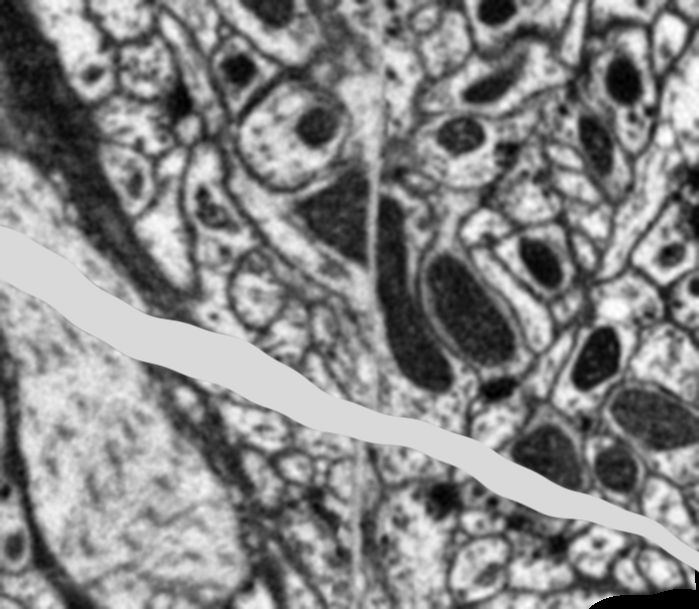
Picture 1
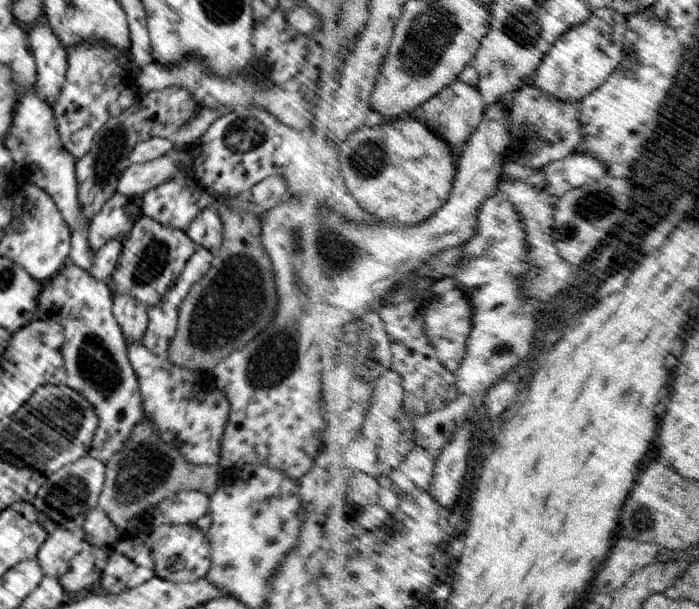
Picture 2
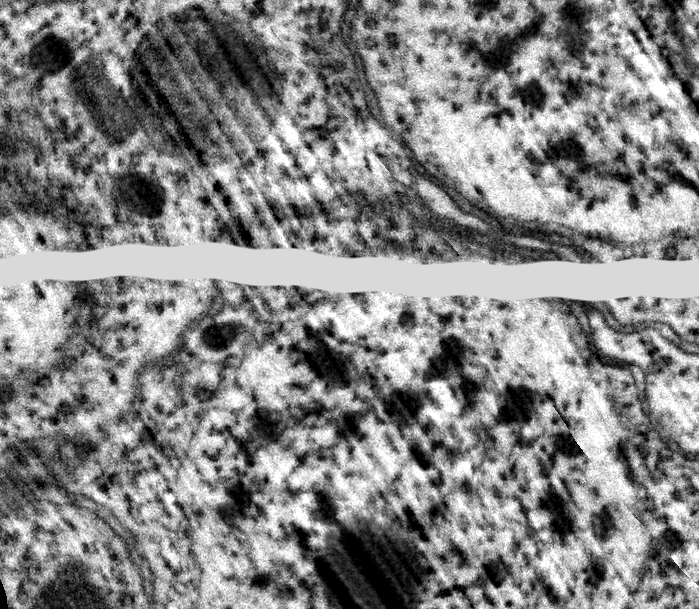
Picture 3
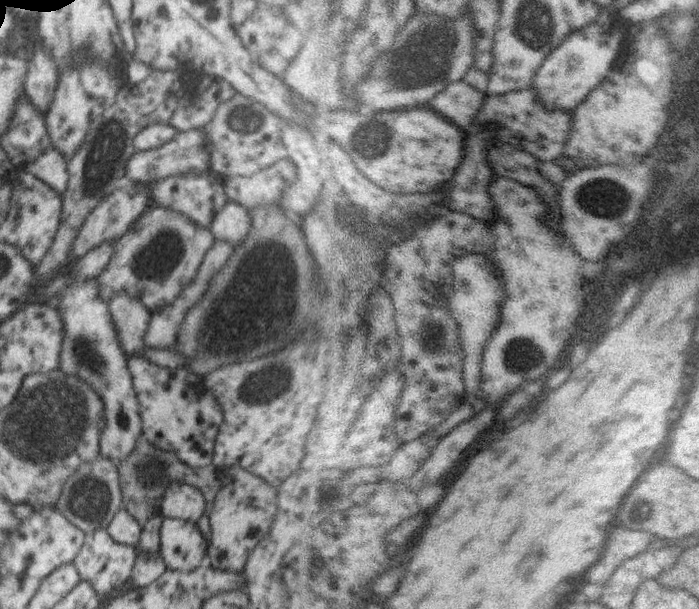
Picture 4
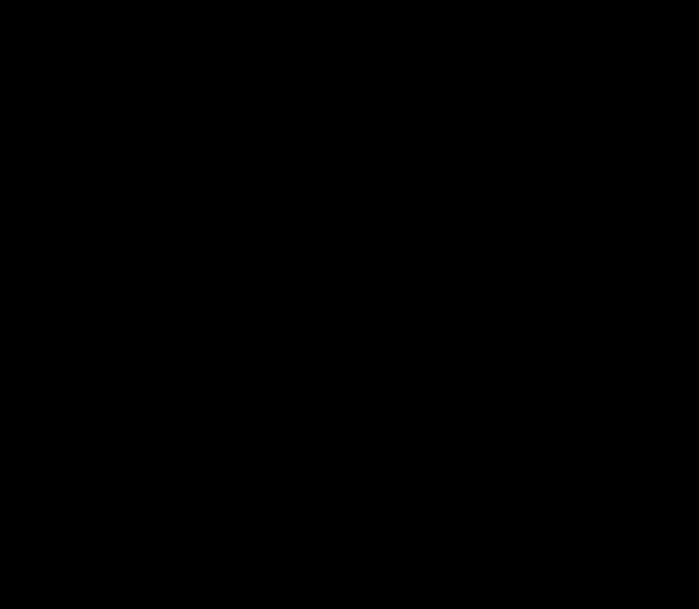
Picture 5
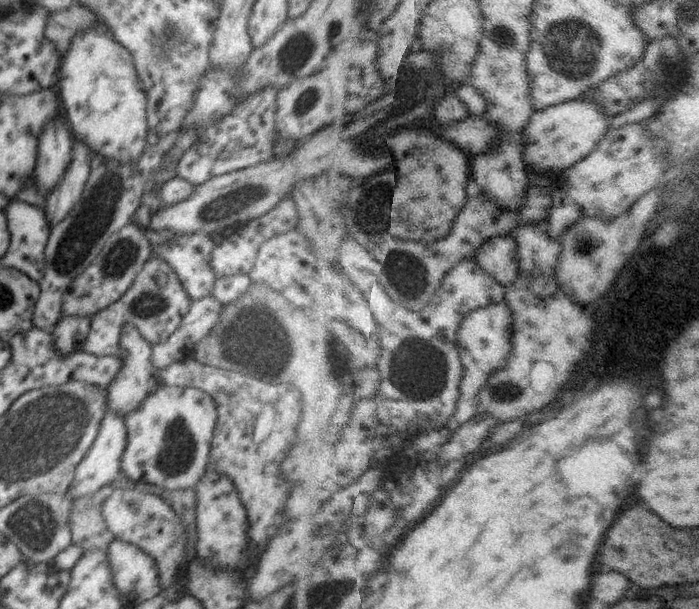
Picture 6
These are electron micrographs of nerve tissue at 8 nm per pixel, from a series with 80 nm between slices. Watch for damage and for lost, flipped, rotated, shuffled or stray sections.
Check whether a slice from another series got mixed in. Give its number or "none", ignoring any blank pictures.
3

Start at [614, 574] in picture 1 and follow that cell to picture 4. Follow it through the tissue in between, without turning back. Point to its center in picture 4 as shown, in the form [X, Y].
[82, 602]

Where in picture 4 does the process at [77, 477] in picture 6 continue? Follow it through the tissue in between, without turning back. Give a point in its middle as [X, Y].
[90, 350]

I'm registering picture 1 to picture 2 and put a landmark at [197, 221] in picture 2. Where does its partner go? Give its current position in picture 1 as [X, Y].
[493, 223]

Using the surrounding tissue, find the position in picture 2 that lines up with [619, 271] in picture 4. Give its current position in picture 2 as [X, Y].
[602, 270]

